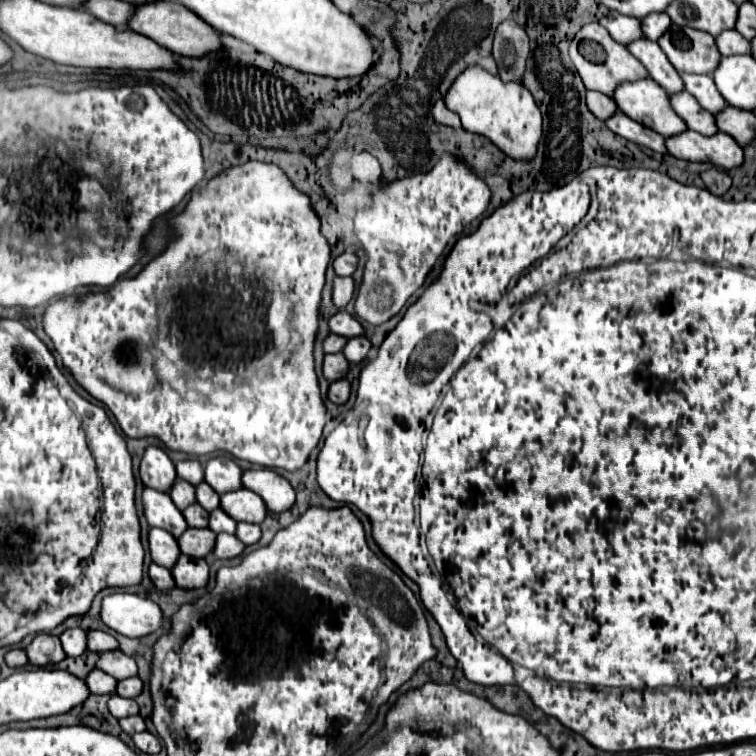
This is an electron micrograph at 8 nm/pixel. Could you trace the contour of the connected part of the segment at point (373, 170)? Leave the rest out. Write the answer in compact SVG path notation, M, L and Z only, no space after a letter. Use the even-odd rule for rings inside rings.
M368 152L356 154L352 158L352 174L360 176L362 182L380 182L380 164L374 156L370 156Z

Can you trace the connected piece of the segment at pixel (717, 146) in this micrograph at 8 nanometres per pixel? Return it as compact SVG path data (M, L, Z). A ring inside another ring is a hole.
M694 130L666 138L666 148L672 156L688 162L712 162L718 168L730 170L744 162L744 152L728 134L702 136Z

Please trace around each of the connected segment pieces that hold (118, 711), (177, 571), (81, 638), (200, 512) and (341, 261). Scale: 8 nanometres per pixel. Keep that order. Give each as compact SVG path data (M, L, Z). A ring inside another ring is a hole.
M118 694L110 696L108 708L110 708L110 712L112 712L116 718L134 716L134 714L138 714L138 712L140 712L140 706L136 704L136 700L130 700L130 698L122 698L122 696L118 696Z
M180 556L176 566L172 568L172 576L176 580L178 588L184 590L194 590L194 588L204 588L208 584L208 564L206 560L198 560L198 558L188 558L188 556Z
M72 628L72 630L66 630L62 636L62 648L68 656L80 656L88 650L86 646L86 632L82 628Z
M200 504L188 506L188 510L184 510L184 518L190 528L208 528L208 512Z
M344 252L334 260L334 272L338 276L352 276L358 268L358 256L354 252Z

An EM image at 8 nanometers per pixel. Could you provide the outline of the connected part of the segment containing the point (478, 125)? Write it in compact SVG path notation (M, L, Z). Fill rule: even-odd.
M470 66L450 86L444 102L460 116L462 126L468 132L486 136L490 142L494 142L494 146L504 150L506 156L522 162L528 162L536 156L538 142L542 138L542 114L532 94L524 86L504 84L498 76L480 70L480 66Z

